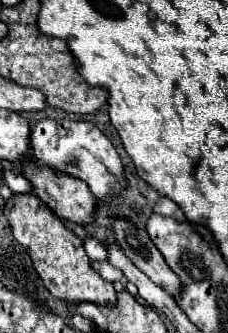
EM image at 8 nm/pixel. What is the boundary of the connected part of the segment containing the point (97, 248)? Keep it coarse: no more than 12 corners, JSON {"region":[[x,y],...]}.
{"region":[[84,239],[84,249],[92,261],[108,259],[100,241]]}

